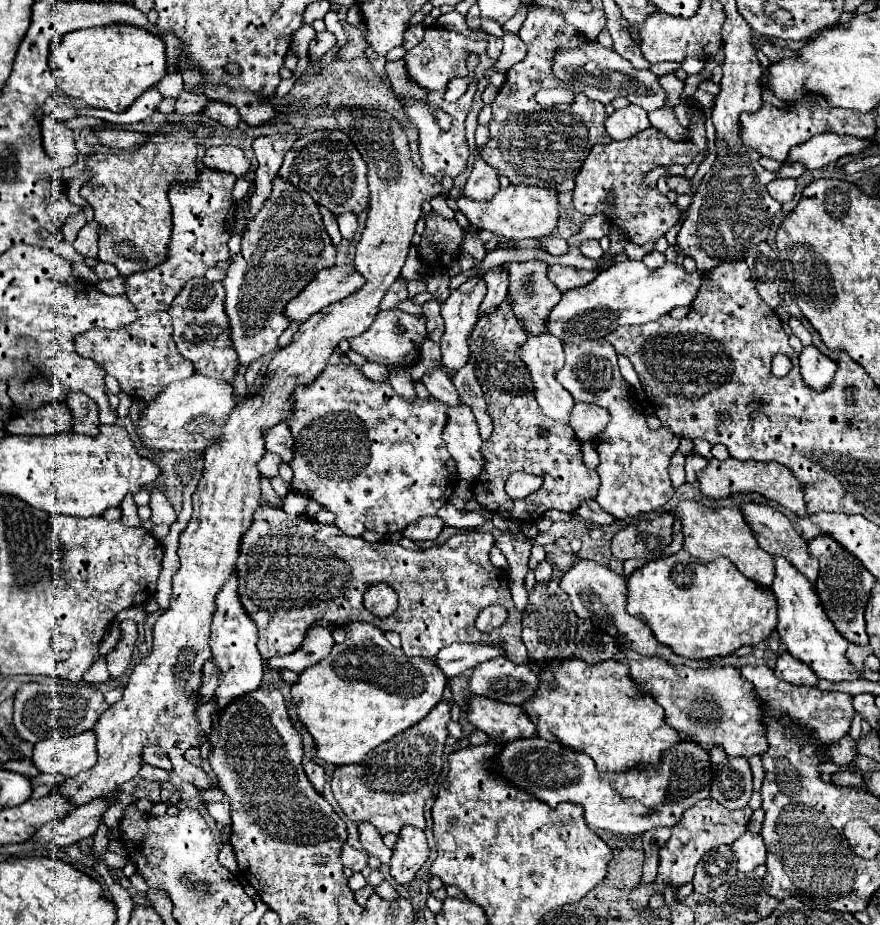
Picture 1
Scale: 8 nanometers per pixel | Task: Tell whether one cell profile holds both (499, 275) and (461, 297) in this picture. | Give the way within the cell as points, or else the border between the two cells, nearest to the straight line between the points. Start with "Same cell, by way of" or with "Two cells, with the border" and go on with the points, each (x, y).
Two cells, with the border (479, 315), (480, 306), (482, 305), (482, 302), (484, 301), (484, 298), (487, 294), (487, 284), (485, 283), (484, 276)

